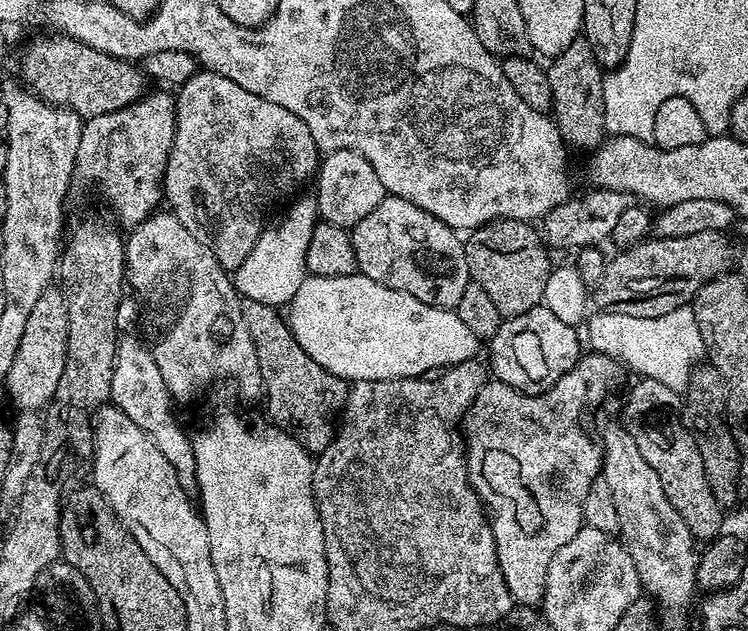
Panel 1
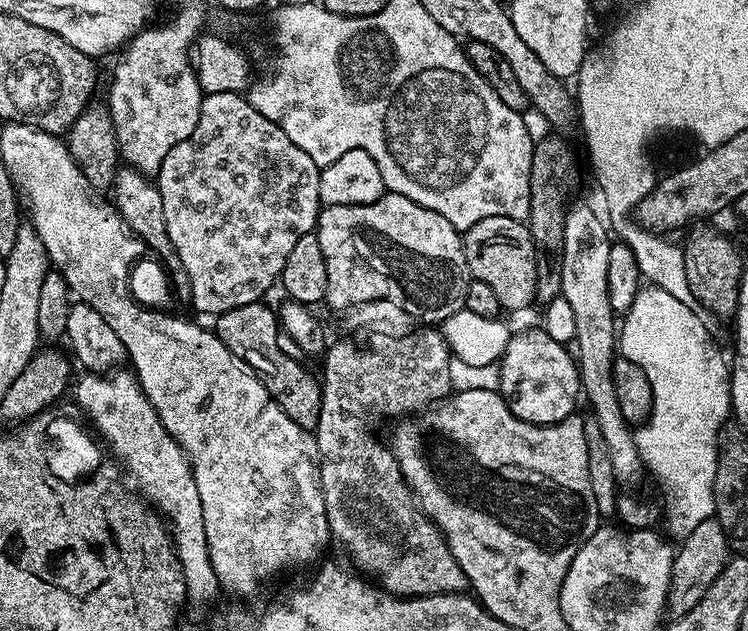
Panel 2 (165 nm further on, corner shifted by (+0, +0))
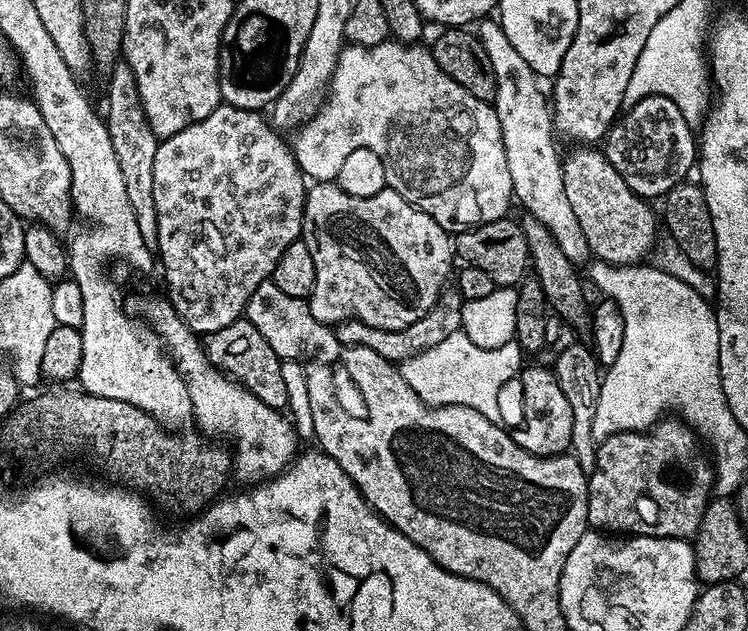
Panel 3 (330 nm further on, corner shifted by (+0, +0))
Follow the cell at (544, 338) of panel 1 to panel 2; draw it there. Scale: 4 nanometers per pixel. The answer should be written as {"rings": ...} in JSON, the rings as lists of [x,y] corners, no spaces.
{"rings":[[[543,327],[528,328],[517,336],[516,333],[509,335],[504,355],[498,361],[498,371],[498,391],[522,422],[557,424],[577,411],[576,396],[578,400],[582,389],[575,355],[565,345],[550,338]]]}

